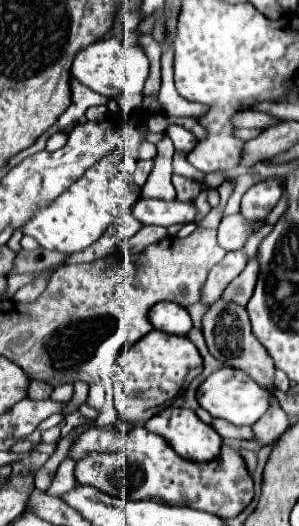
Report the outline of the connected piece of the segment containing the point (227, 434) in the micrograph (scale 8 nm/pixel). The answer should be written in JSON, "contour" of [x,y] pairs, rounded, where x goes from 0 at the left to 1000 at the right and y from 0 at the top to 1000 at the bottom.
{"contour":[[[716,797],[709,812],[736,823],[742,835],[756,838],[796,838],[796,835],[849,835],[836,812],[789,812],[749,797]]]}

